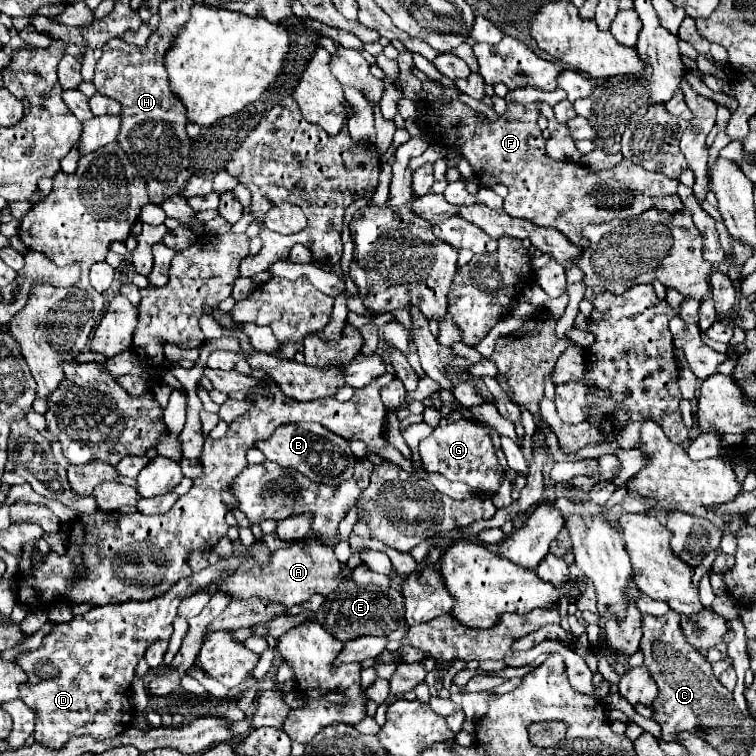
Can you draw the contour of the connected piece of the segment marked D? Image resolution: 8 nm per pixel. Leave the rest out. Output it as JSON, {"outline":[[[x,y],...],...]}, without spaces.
{"outline":[[[219,559],[217,563],[205,567],[201,573],[177,581],[165,595],[155,597],[151,601],[129,601],[129,603],[111,603],[111,605],[97,605],[85,615],[73,617],[73,621],[53,627],[51,633],[45,635],[43,645],[35,651],[21,653],[15,663],[27,673],[27,681],[19,685],[19,697],[35,711],[35,741],[47,749],[63,749],[71,737],[91,735],[97,741],[113,739],[123,733],[125,725],[133,721],[133,707],[127,697],[127,689],[133,681],[135,667],[143,657],[145,649],[163,639],[167,641],[173,633],[173,619],[177,615],[179,603],[193,595],[201,587],[209,587],[219,583],[221,571],[229,569],[229,559]]]}

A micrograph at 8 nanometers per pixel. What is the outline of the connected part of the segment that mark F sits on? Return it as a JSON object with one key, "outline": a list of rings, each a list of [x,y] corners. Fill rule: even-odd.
{"outline":[[[441,97],[423,103],[423,133],[429,143],[461,153],[483,187],[495,183],[507,185],[509,195],[503,209],[509,215],[529,219],[535,225],[553,227],[577,247],[589,245],[589,241],[581,237],[581,231],[591,223],[601,225],[615,217],[637,217],[651,207],[667,213],[683,211],[683,203],[677,195],[679,179],[647,171],[629,159],[605,171],[591,171],[581,163],[551,159],[545,151],[541,129],[537,127],[539,109],[535,103],[507,103],[507,111],[495,121],[481,121],[457,99],[445,101]]]}

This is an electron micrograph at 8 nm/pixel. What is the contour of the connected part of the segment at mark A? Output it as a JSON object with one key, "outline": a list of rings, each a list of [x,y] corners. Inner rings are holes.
{"outline":[[[313,537],[303,539],[303,543],[305,549],[299,547],[299,543],[291,543],[291,547],[281,547],[273,551],[267,563],[257,563],[255,559],[249,559],[237,569],[227,571],[219,583],[219,591],[231,595],[237,601],[259,597],[267,603],[283,605],[285,609],[307,601],[313,593],[321,593],[327,597],[339,585],[335,581],[335,575],[341,571],[343,565],[335,559],[331,543],[315,541]]]}

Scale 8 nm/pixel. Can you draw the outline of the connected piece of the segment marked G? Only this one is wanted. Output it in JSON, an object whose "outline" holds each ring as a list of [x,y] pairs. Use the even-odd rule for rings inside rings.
{"outline":[[[451,411],[441,419],[437,429],[419,443],[419,455],[427,471],[443,473],[449,481],[463,481],[475,491],[497,491],[501,479],[501,465],[495,455],[495,445],[487,429],[469,421],[459,411]]]}

